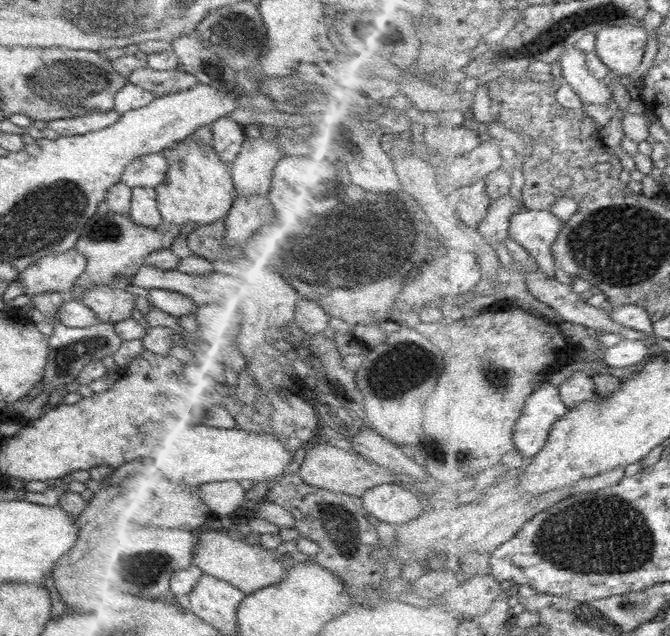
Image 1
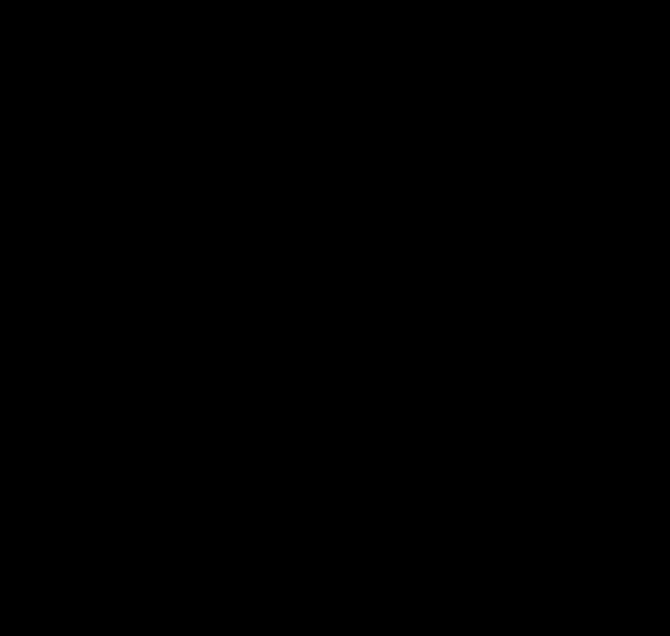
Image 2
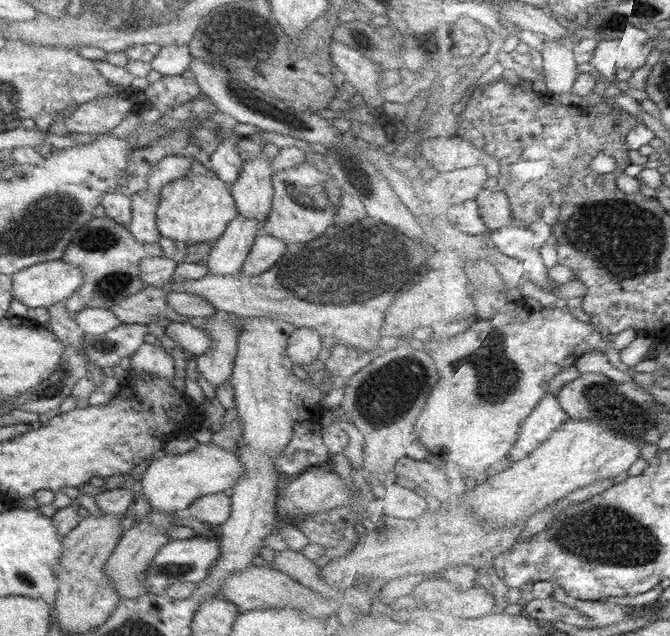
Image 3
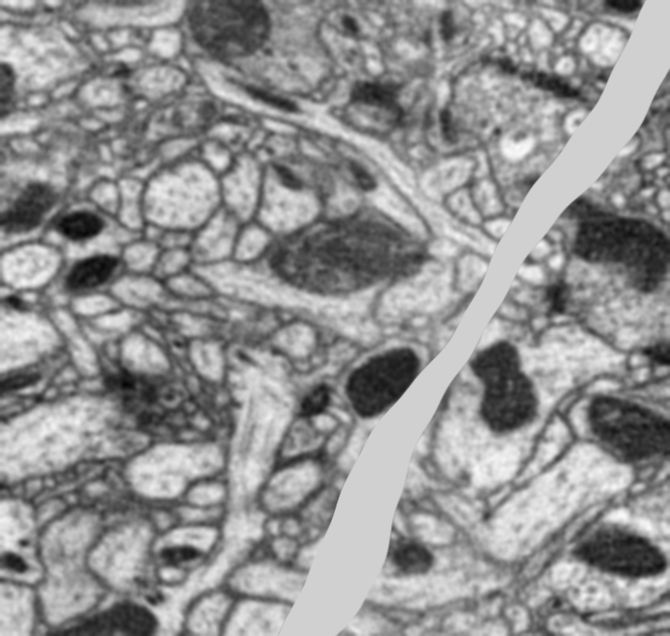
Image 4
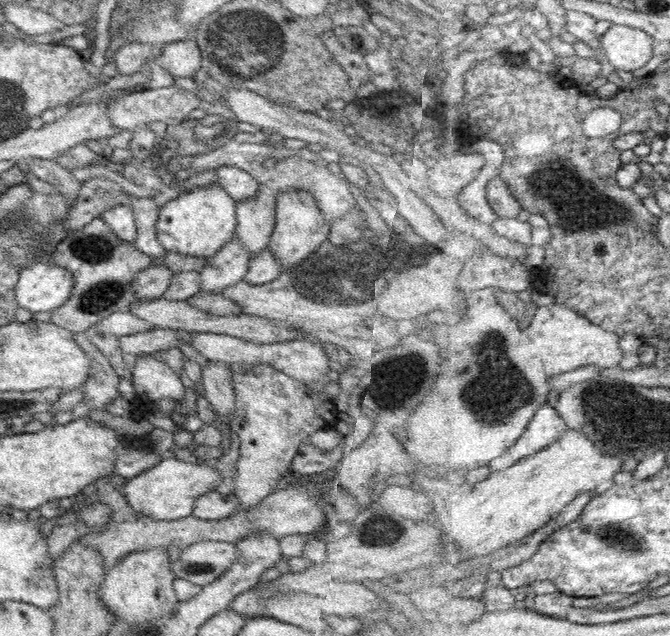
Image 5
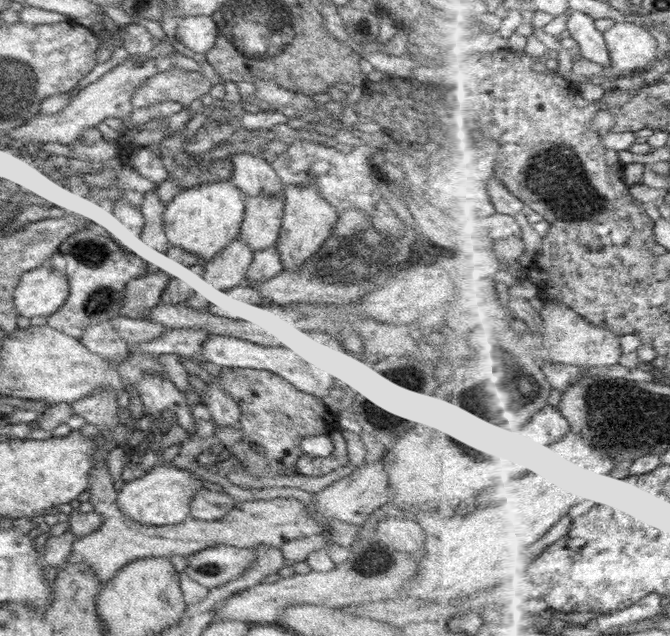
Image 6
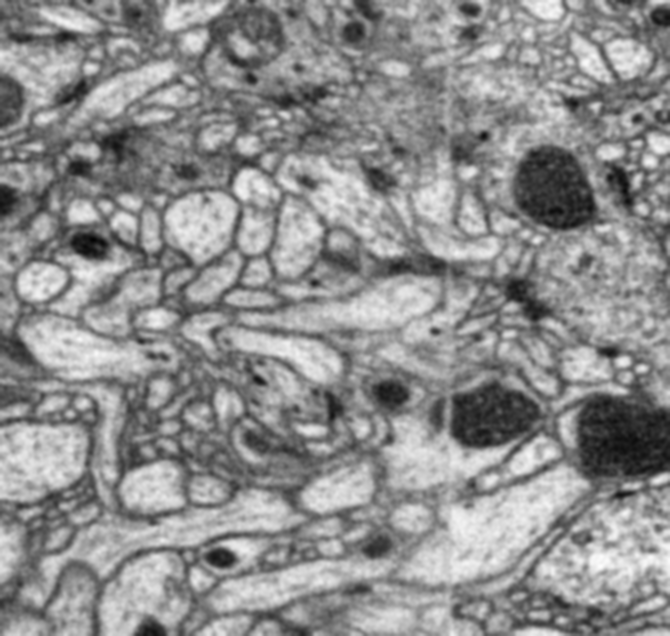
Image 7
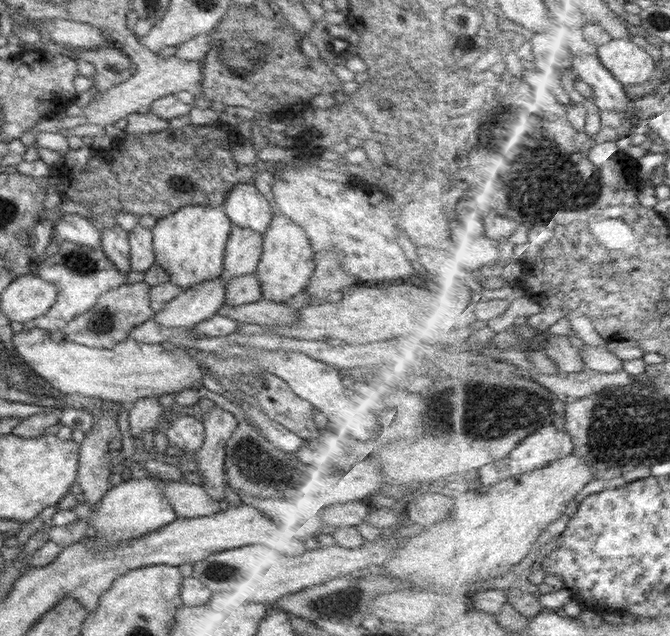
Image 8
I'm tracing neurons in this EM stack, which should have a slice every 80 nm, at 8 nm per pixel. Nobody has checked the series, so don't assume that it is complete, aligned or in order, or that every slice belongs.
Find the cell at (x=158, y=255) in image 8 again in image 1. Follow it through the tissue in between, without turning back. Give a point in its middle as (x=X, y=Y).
(x=198, y=190)

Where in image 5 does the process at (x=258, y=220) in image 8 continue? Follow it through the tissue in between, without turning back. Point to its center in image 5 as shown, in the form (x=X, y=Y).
(x=241, y=187)

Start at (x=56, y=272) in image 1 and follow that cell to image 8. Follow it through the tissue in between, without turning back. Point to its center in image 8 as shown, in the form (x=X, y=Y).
(x=25, y=298)

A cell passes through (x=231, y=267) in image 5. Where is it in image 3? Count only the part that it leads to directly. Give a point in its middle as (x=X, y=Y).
(x=227, y=255)

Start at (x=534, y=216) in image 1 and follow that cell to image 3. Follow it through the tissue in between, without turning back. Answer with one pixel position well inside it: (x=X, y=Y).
(x=519, y=243)

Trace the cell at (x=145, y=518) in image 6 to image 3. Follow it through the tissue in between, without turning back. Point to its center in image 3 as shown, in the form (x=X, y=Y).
(x=171, y=484)

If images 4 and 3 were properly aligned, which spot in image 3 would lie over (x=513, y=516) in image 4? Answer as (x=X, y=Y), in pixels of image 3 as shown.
(x=496, y=496)

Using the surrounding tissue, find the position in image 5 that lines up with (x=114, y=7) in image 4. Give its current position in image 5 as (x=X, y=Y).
(x=126, y=25)

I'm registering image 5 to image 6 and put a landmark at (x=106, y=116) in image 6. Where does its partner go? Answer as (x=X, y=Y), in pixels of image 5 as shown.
(x=96, y=134)

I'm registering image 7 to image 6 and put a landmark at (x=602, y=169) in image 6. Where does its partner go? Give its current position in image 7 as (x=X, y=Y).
(x=600, y=180)

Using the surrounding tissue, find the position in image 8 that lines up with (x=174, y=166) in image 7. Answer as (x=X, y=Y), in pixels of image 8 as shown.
(x=164, y=179)

